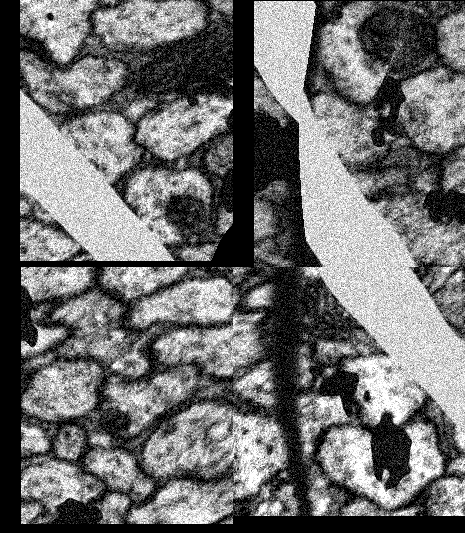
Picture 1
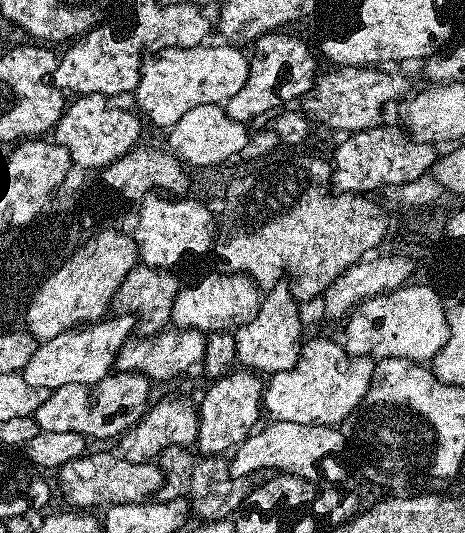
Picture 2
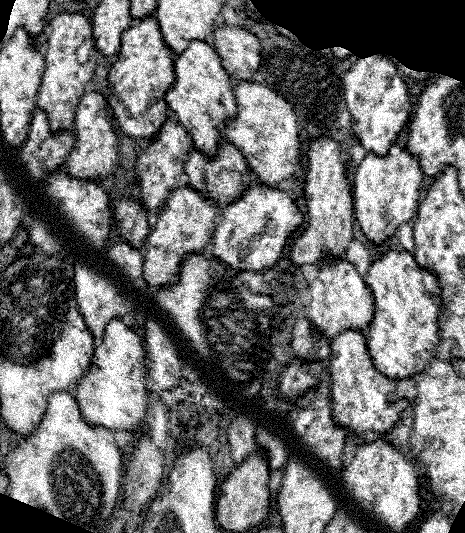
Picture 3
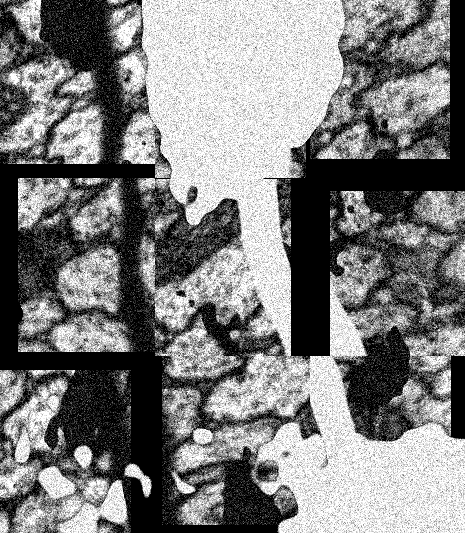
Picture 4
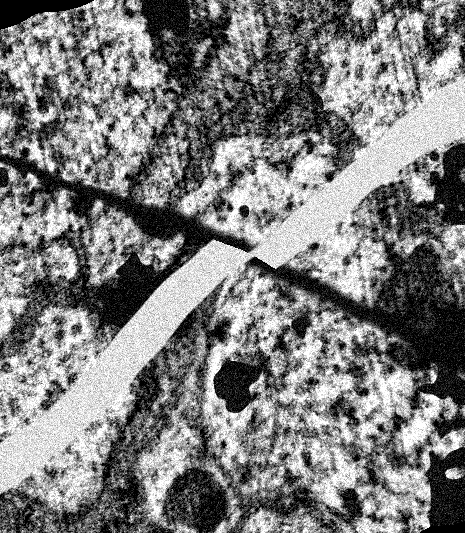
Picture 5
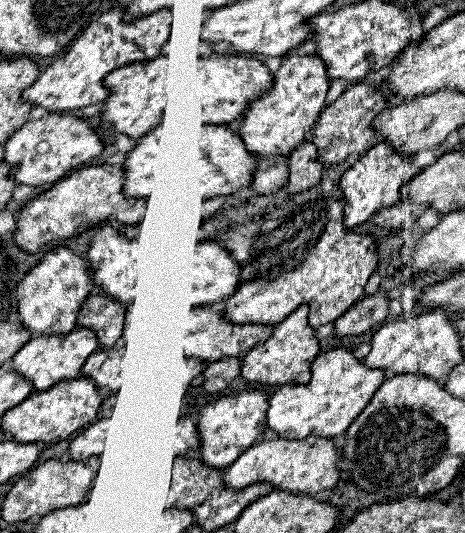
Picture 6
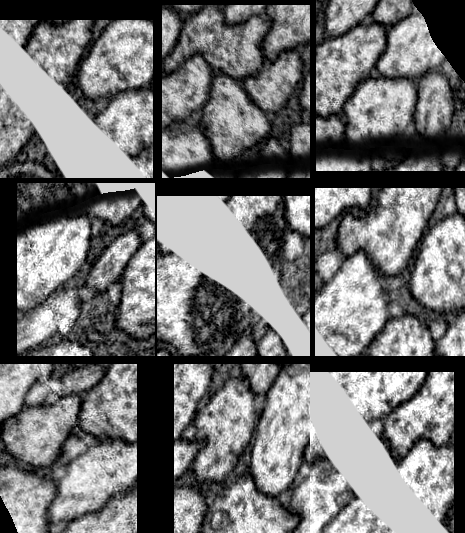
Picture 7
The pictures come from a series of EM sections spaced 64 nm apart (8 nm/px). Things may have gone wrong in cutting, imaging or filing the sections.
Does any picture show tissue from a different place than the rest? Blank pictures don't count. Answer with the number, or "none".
5

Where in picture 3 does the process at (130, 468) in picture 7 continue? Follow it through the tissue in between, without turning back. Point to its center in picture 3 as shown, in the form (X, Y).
(307, 495)

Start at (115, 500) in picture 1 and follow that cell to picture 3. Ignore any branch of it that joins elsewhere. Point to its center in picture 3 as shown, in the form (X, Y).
(221, 180)

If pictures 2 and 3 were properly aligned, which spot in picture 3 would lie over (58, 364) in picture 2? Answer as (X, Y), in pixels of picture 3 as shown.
(205, 89)

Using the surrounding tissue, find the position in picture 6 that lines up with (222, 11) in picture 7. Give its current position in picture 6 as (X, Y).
(182, 527)

